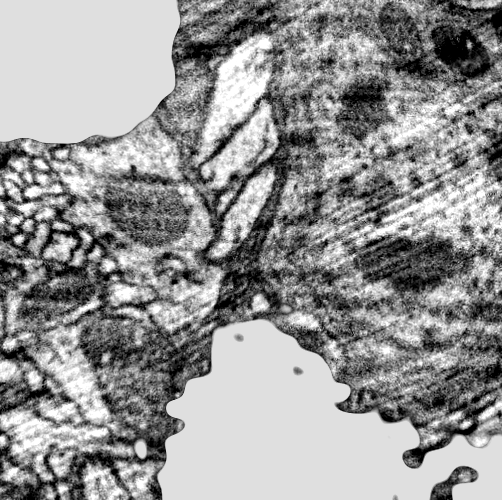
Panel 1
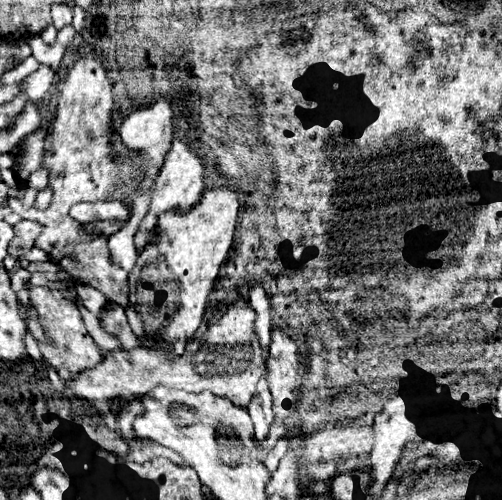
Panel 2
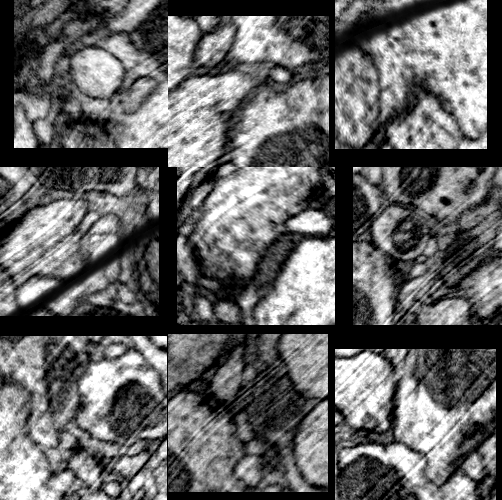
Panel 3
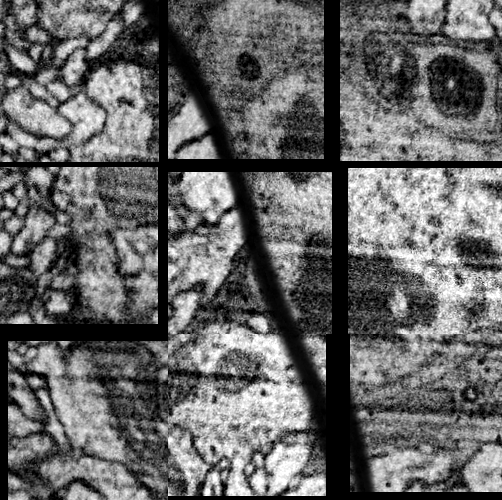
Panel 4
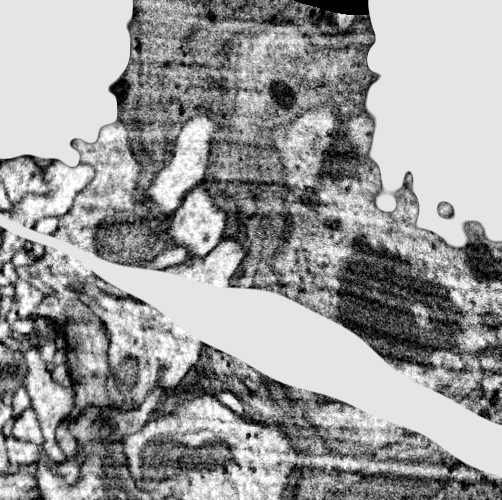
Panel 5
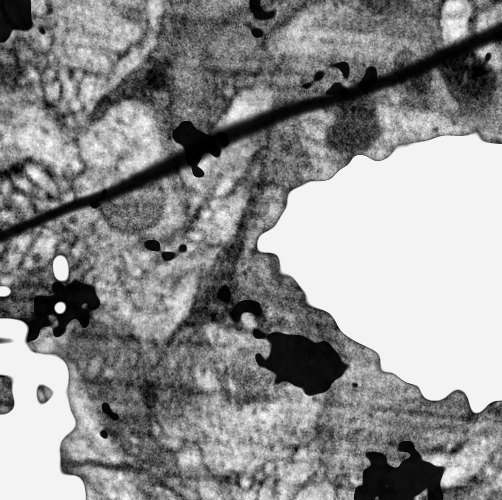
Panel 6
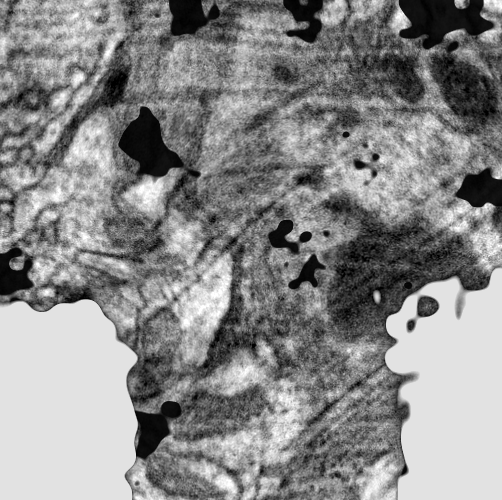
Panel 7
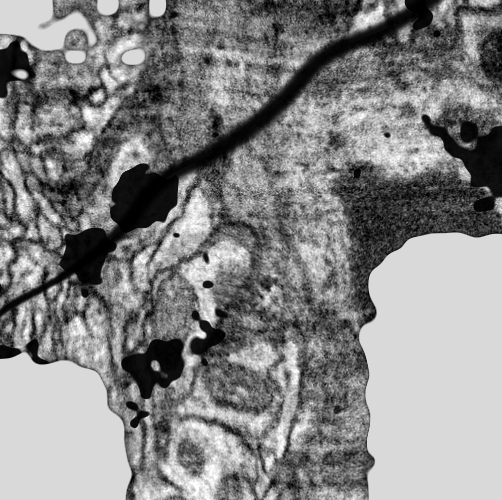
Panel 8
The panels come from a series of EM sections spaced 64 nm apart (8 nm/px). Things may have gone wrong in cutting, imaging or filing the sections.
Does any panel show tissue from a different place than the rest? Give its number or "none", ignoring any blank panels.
3

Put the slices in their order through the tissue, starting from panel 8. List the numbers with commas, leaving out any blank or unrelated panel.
8, 2, 7, 5, 4, 6, 1

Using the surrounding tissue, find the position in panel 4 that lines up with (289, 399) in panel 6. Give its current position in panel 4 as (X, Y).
(290, 384)

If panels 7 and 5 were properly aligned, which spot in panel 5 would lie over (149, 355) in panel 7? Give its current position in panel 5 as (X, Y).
(113, 403)

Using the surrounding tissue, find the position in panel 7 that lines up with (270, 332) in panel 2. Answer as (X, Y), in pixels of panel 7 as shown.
(275, 389)

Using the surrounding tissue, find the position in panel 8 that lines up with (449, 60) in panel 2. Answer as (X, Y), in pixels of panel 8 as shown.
(486, 122)

